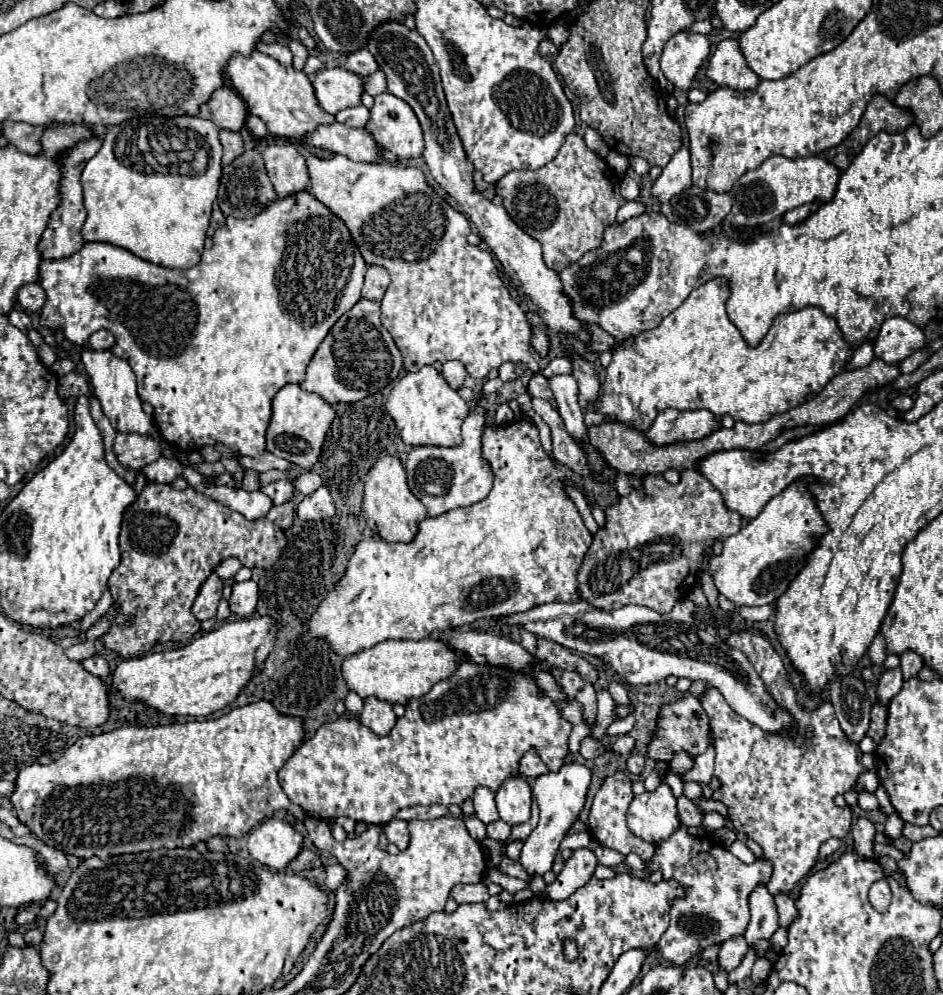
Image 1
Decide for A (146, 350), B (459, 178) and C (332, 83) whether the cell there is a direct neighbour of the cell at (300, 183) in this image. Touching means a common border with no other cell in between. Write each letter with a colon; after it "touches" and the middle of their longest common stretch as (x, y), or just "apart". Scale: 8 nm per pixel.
A: touches (293, 193)
B: apart
C: apart

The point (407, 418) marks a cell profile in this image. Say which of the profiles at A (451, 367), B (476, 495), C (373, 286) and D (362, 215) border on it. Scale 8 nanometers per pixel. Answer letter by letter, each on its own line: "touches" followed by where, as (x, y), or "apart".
A: touches (446, 382)
B: touches (445, 445)
C: apart
D: touches (418, 369)

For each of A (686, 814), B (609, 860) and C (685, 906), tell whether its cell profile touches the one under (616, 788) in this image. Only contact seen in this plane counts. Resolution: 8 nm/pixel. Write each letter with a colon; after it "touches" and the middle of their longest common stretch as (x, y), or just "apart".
A: apart
B: touches (613, 849)
C: touches (652, 854)

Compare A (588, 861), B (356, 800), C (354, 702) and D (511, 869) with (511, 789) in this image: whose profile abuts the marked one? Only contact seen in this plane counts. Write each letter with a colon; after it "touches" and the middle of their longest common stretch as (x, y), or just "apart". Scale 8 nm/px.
A: apart
B: touches (505, 781)
C: apart
D: apart

